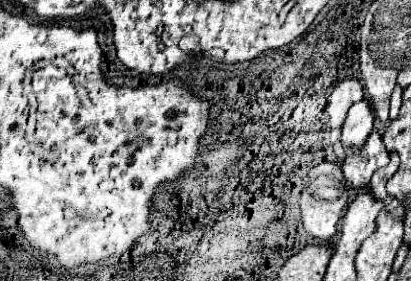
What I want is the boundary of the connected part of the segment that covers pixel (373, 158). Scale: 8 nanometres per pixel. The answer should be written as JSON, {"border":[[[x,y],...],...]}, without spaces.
{"border":[[[374,130],[362,150],[348,150],[342,172],[358,192],[366,192],[372,174],[388,164],[388,152],[382,146],[382,136]]]}

